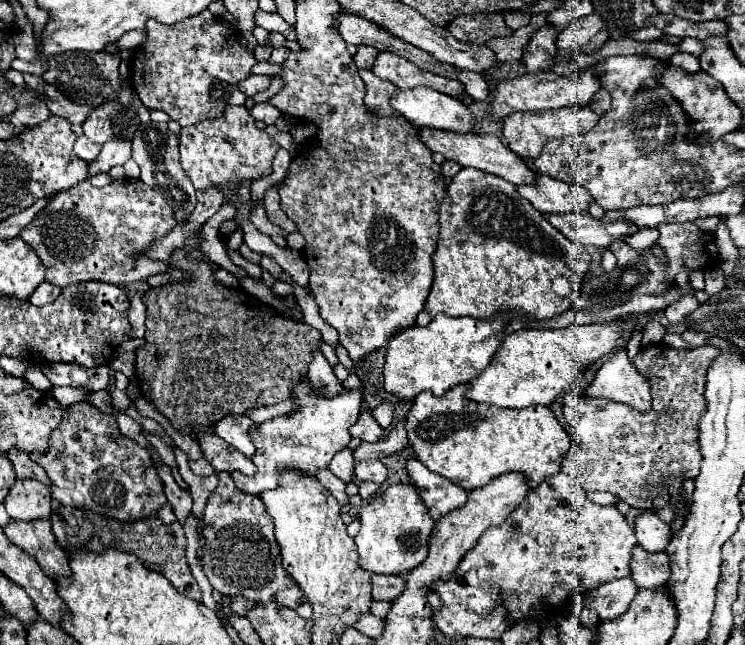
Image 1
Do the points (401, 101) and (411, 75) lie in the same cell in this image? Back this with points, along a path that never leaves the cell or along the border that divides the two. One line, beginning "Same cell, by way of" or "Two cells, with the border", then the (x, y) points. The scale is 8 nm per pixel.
Two cells, with the border (397, 88), (415, 89), (421, 86), (430, 87), (430, 89), (444, 93), (444, 95), (459, 99)

